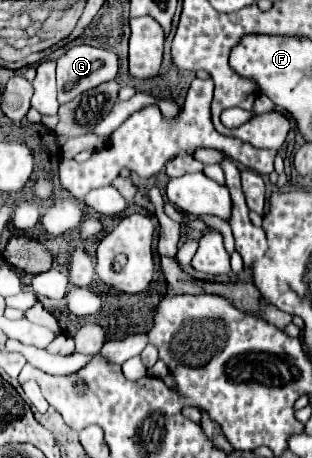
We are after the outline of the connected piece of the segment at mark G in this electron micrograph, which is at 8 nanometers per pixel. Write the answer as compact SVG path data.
M74 44L58 56L58 102L66 104L80 92L114 80L118 74L118 58L114 52L88 44Z

